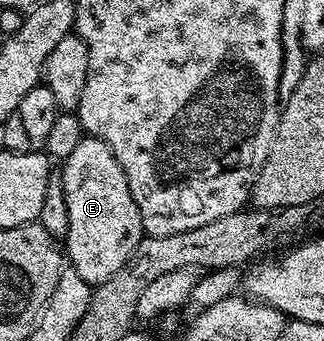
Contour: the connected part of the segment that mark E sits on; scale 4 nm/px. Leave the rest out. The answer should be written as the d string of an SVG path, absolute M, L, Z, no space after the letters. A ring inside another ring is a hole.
M85 137L78 141L74 153L63 159L62 167L64 171L59 176L66 193L66 213L70 213L68 234L62 240L67 262L82 281L93 285L105 283L126 265L130 253L144 238L142 213L134 205L122 165L118 165L110 145L100 139Z

